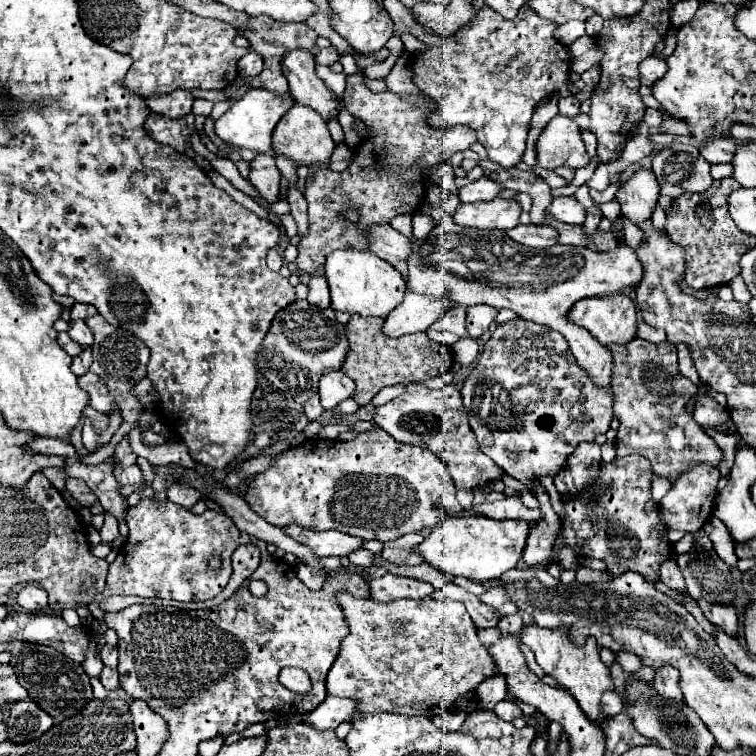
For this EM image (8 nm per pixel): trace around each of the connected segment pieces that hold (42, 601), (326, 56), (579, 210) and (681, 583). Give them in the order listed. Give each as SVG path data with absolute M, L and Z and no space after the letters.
M26 585L18 591L16 595L16 603L20 607L24 607L26 611L30 613L40 613L48 607L48 595L42 587L36 587L36 585Z
M328 47L328 49L320 49L320 53L316 55L316 63L318 65L332 65L340 61L340 55L336 55L336 49L334 47Z
M556 197L548 209L558 221L582 225L586 219L586 209L582 203L578 203L576 197Z
M668 557L662 565L660 565L660 579L670 587L670 589L676 589L676 591L684 591L686 589L686 581L684 581L684 575L676 563L676 557Z

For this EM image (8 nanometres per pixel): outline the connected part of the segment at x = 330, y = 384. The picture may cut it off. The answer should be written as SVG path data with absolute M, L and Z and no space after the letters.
M332 371L320 377L320 403L324 409L336 409L344 399L352 397L354 381L342 371Z

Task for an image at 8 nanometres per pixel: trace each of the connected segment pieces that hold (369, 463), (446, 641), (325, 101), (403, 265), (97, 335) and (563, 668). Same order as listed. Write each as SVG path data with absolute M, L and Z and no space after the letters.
M380 427L358 433L358 437L352 441L308 439L302 445L288 449L268 471L254 477L244 499L252 511L264 517L270 525L300 525L310 531L338 529L356 537L364 537L366 541L394 541L406 533L434 527L444 519L462 513L462 507L456 501L454 481L444 463L424 447L394 441Z
M338 591L336 599L344 611L350 635L342 641L340 653L328 671L326 691L336 697L350 697L358 701L356 711L362 713L402 713L402 715L440 715L452 707L454 699L476 691L476 685L492 675L494 663L480 643L474 623L458 601L426 599L398 599L392 603L380 603L374 599L354 597L348 591Z
M306 49L288 51L282 57L282 73L288 79L290 95L294 97L294 101L310 103L312 109L328 119L338 113L338 103L334 95L326 89L326 85L316 77L314 67L314 57Z
M374 227L372 229L372 247L368 247L380 259L396 267L404 281L408 281L408 257L412 253L412 241L400 235L394 227Z
M94 315L86 319L86 325L90 327L90 331L94 333L94 345L92 345L92 353L94 353L94 361L90 371L100 375L100 379L104 379L110 395L116 399L124 421L130 425L136 425L140 413L142 413L142 405L138 403L138 399L134 399L130 395L130 389L134 387L134 383L138 379L142 379L146 375L146 363L148 363L148 347L136 339L134 335L120 331L116 327L112 327L110 323L106 323L106 319L102 315Z
M532 621L532 623L522 627L520 641L526 643L534 651L536 663L544 669L544 673L552 675L566 691L572 693L572 697L580 703L580 707L586 715L592 715L592 719L602 721L600 697L606 689L614 689L614 685L612 685L612 679L610 679L610 669L600 661L598 643L596 643L594 637L588 637L588 641L584 645L576 645L570 639L568 627L542 629Z

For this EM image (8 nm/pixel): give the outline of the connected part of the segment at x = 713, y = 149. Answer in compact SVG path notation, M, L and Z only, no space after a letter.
M714 139L714 141L708 141L704 147L700 147L700 153L710 163L730 163L732 151L736 151L736 145L730 139Z

